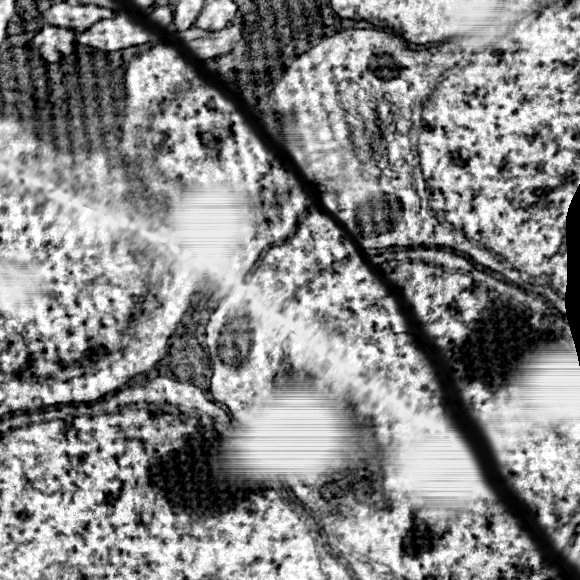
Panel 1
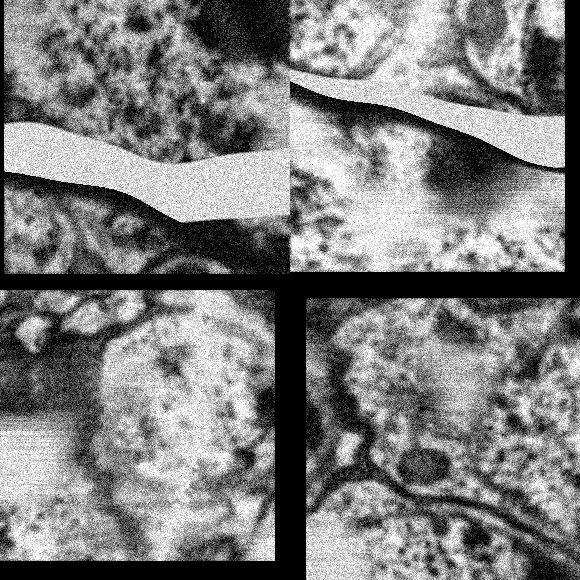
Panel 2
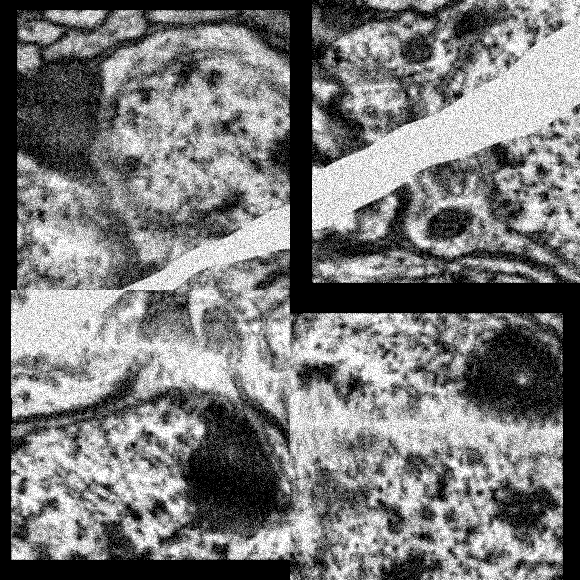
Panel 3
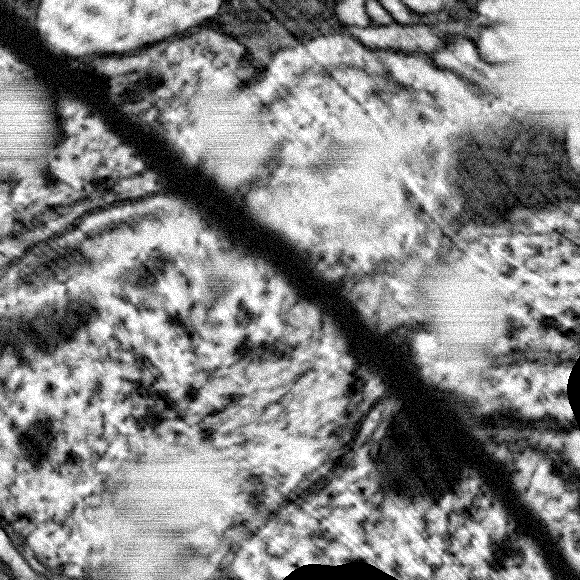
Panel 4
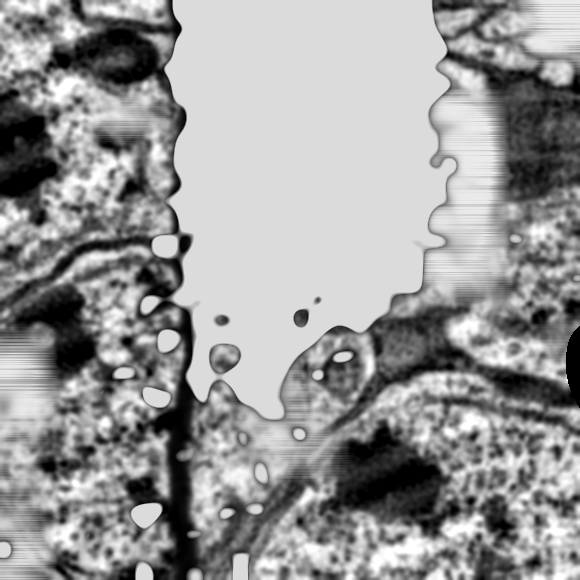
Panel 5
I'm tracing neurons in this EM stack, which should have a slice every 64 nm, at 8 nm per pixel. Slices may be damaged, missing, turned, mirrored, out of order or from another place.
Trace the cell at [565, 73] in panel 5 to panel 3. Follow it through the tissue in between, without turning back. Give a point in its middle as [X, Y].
[23, 59]

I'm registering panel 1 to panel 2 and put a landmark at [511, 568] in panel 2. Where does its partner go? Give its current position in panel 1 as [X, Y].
[468, 310]

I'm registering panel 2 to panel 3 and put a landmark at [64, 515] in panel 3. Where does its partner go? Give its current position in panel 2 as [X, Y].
[298, 237]

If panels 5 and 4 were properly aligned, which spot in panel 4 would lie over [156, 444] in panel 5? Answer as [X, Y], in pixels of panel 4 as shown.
[132, 437]

